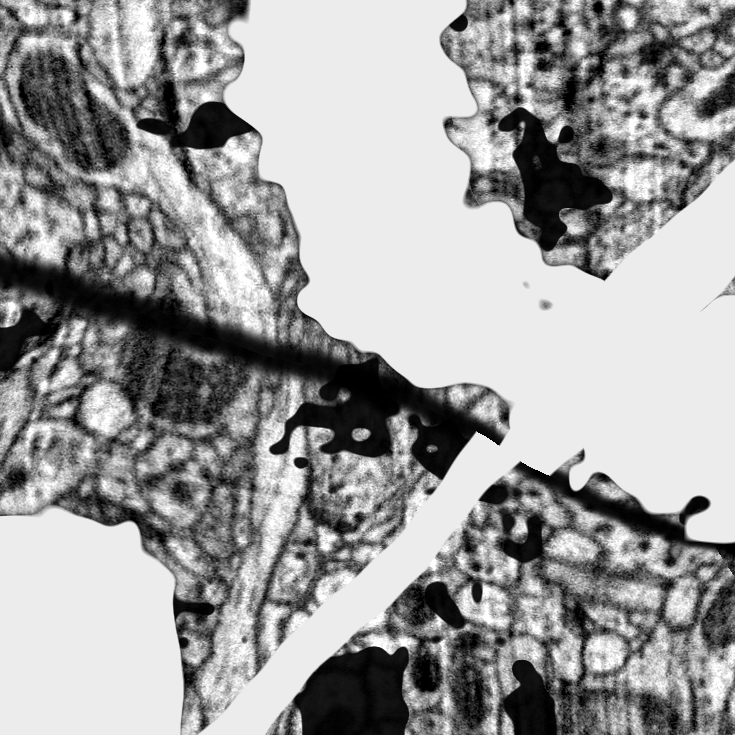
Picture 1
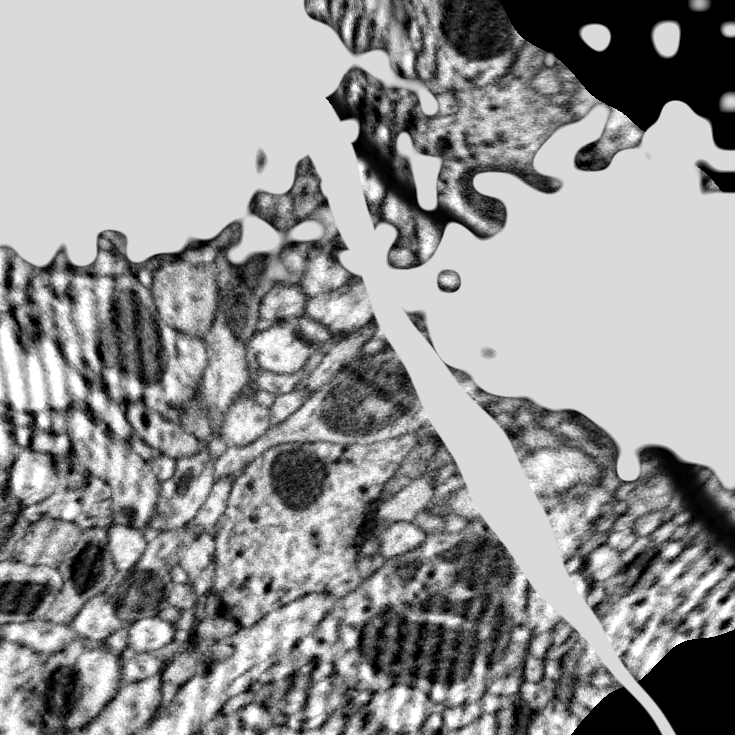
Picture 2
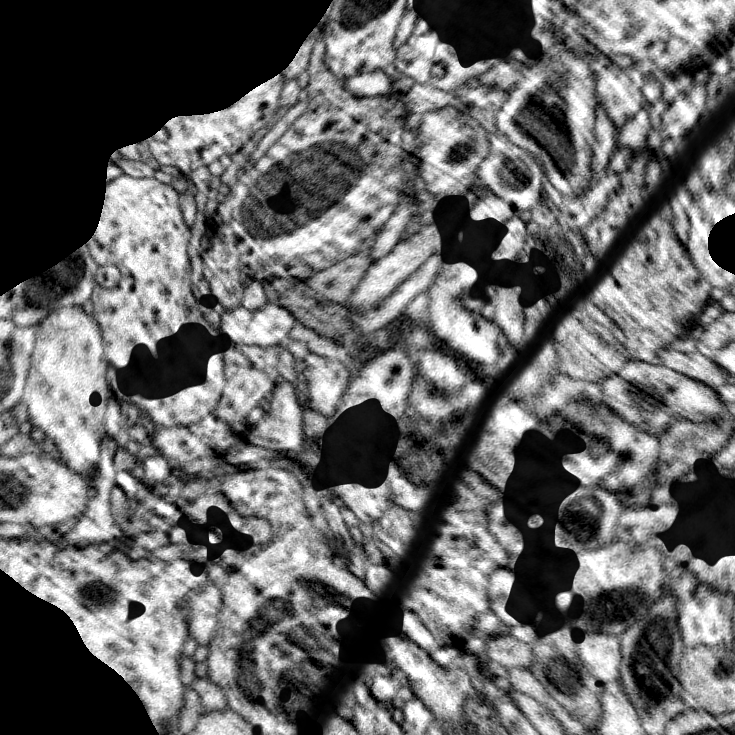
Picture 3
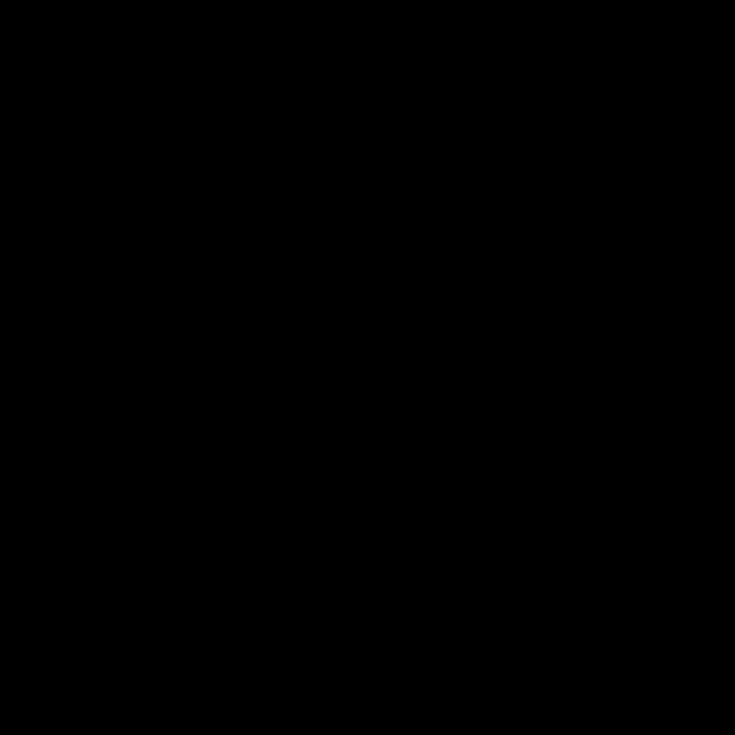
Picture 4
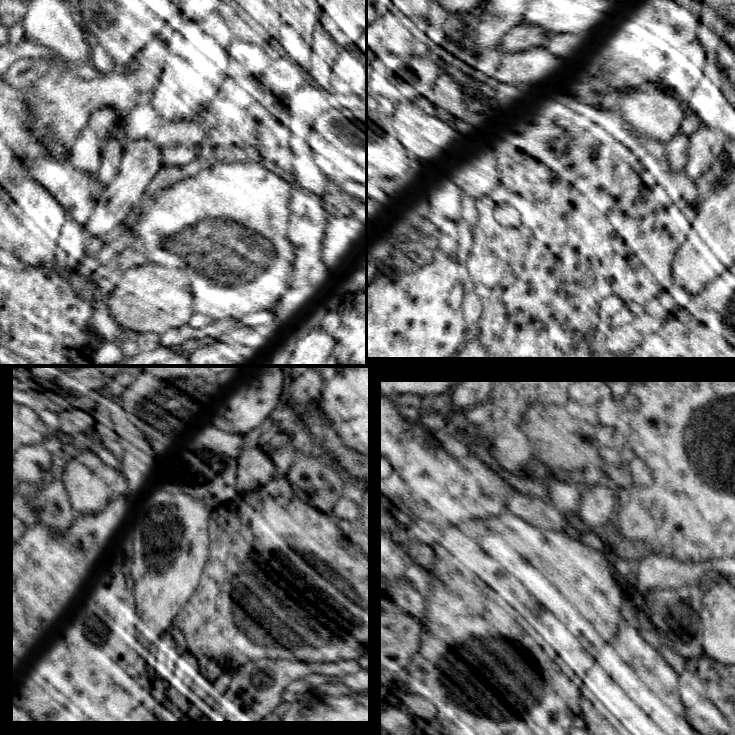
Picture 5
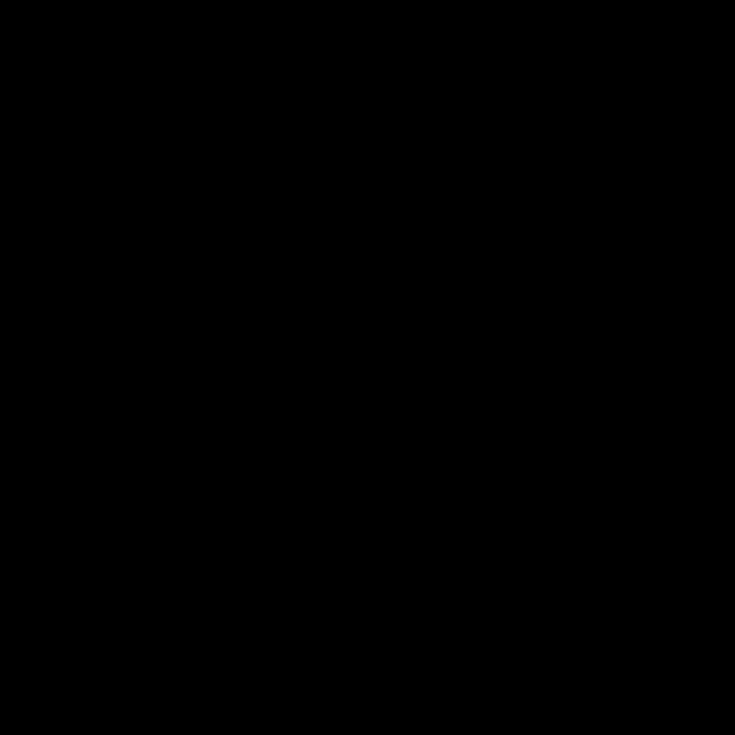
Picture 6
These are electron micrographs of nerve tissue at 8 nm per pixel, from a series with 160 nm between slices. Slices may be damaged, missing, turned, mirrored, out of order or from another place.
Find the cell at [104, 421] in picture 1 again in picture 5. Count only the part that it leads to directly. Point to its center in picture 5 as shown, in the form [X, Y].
[649, 107]

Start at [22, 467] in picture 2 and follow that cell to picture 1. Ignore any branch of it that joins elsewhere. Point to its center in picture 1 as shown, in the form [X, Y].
[605, 653]

